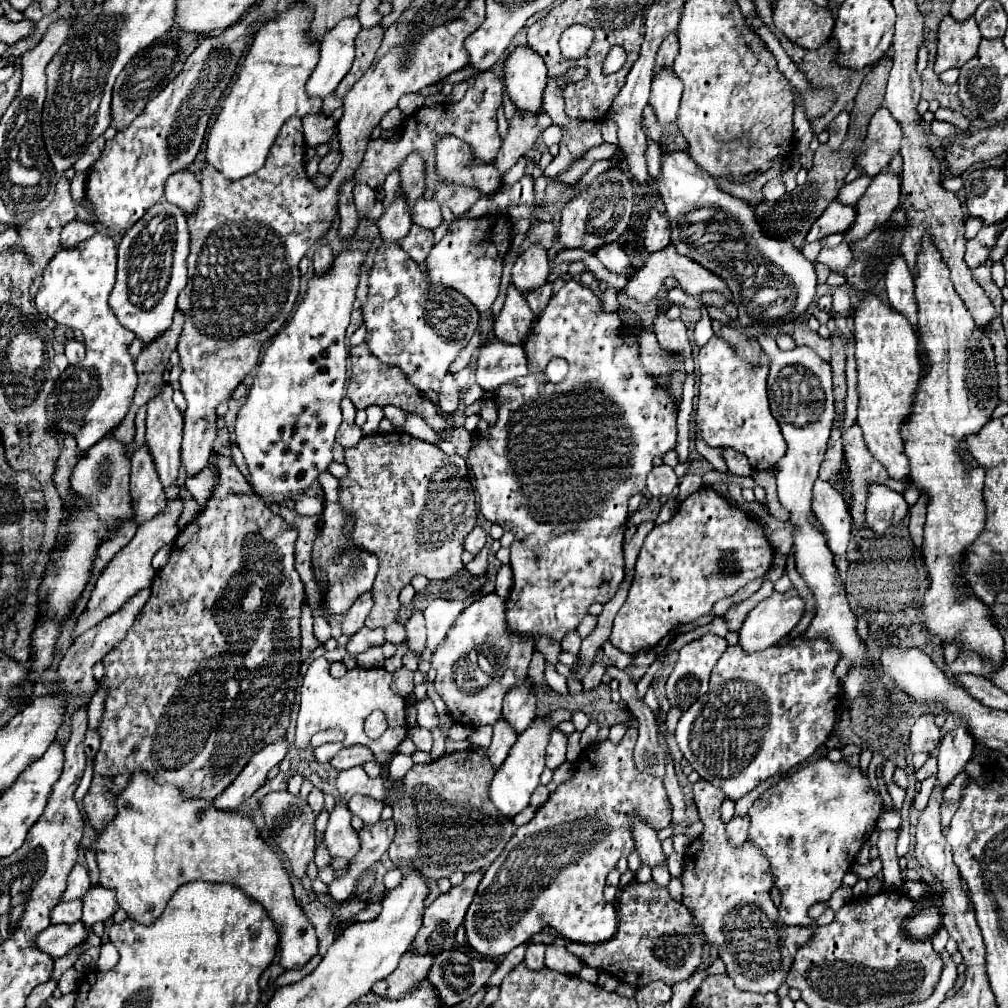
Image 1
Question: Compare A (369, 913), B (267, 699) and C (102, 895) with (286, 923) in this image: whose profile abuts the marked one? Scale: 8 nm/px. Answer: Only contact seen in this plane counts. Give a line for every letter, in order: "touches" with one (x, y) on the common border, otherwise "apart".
A: apart
B: touches (156, 782)
C: touches (113, 891)

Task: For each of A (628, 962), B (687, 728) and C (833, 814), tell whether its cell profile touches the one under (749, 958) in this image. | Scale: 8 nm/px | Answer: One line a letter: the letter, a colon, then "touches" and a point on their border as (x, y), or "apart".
A: touches (689, 911)
B: touches (715, 786)
C: touches (766, 858)

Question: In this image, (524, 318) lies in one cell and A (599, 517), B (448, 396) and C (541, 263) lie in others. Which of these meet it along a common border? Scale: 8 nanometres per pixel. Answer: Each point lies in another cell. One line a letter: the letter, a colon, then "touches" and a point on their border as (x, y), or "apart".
A: touches (529, 330)
B: apart
C: touches (518, 288)

